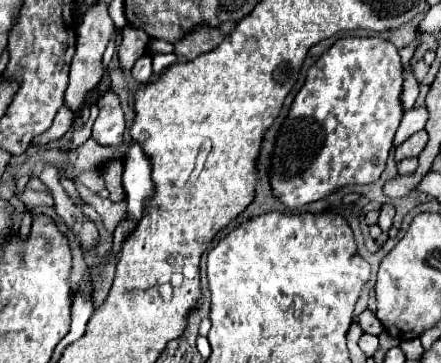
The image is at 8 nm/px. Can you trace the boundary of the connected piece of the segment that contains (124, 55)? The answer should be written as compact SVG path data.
M125 27L123 39L119 45L119 67L123 71L129 71L135 65L135 61L147 53L147 43L149 43L149 37L145 31Z

